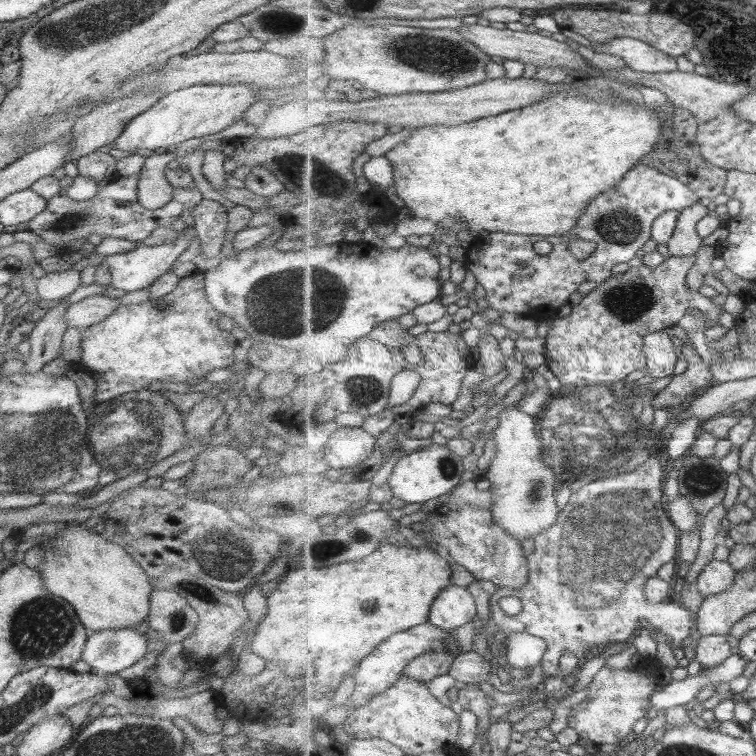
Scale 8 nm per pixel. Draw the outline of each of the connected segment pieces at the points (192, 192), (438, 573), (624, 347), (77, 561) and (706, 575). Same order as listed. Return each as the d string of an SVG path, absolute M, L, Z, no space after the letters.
M140 174L126 178L120 176L116 182L105 182L102 189L90 200L77 202L60 195L50 198L43 212L28 222L29 230L55 246L58 252L66 250L74 238L84 238L84 234L88 232L116 238L118 234L122 234L122 238L126 240L142 243L154 230L172 225L184 210L196 207L203 200L202 194L196 188L174 188L171 202L162 208L148 210L138 203L138 176Z
M389 541L380 550L358 561L335 564L331 567L285 568L282 582L278 582L276 590L268 596L266 618L260 621L254 638L250 640L246 651L258 654L266 660L266 668L254 676L242 674L235 670L224 679L222 690L216 691L216 701L220 707L228 711L229 716L239 721L265 722L272 717L283 714L278 704L280 698L292 700L294 694L282 692L282 678L290 678L290 686L294 690L316 692L331 706L333 696L350 672L356 673L356 665L374 654L388 638L400 632L427 624L431 621L431 612L440 594L452 582L452 566L448 556L444 557L429 545L419 549L406 546L406 543Z
M670 256L660 266L630 268L626 273L615 274L610 281L598 284L585 299L573 307L570 315L554 320L552 332L547 338L547 366L554 372L562 385L576 384L581 388L592 389L596 384L609 384L616 387L632 372L649 366L645 352L645 339L649 334L664 328L678 325L692 308L705 312L714 322L722 316L723 307L714 304L700 290L688 287L688 274L696 266L698 256Z
M85 524L69 525L52 537L44 537L38 544L45 548L41 552L43 561L37 566L44 586L54 596L60 596L74 607L79 622L88 632L116 630L116 628L136 628L149 617L150 595L153 586L149 576L128 551L120 544L109 541L102 534Z
M714 559L698 577L698 586L705 597L722 594L730 590L739 578L734 565L728 561Z

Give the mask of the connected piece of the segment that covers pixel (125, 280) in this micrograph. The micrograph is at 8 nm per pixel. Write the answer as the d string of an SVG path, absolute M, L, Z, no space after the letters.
M186 230L174 242L158 246L140 244L134 250L122 254L105 256L101 264L110 269L112 276L110 286L114 289L120 289L126 293L130 293L149 287L160 276L163 276L174 265L180 254L190 246L190 242L192 242L192 234Z

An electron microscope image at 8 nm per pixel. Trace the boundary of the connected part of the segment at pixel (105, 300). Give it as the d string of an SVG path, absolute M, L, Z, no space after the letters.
M107 295L90 296L72 303L68 307L65 317L69 327L83 329L102 322L119 305L118 299L108 298Z

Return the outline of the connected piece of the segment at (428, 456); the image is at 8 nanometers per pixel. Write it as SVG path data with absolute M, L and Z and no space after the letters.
M434 443L427 448L421 448L416 452L406 455L397 463L390 483L396 498L412 504L424 504L434 498L440 498L448 492L452 492L464 478L464 457L458 456L454 450L450 450L447 445Z

